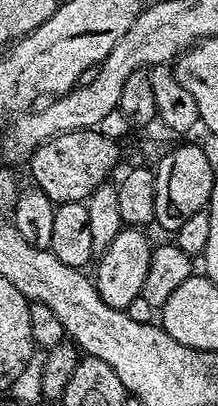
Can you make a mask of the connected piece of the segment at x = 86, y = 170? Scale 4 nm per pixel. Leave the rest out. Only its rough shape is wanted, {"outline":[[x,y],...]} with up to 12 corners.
{"outline":[[98,129],[32,152],[31,182],[54,205],[83,203],[121,162]]}

